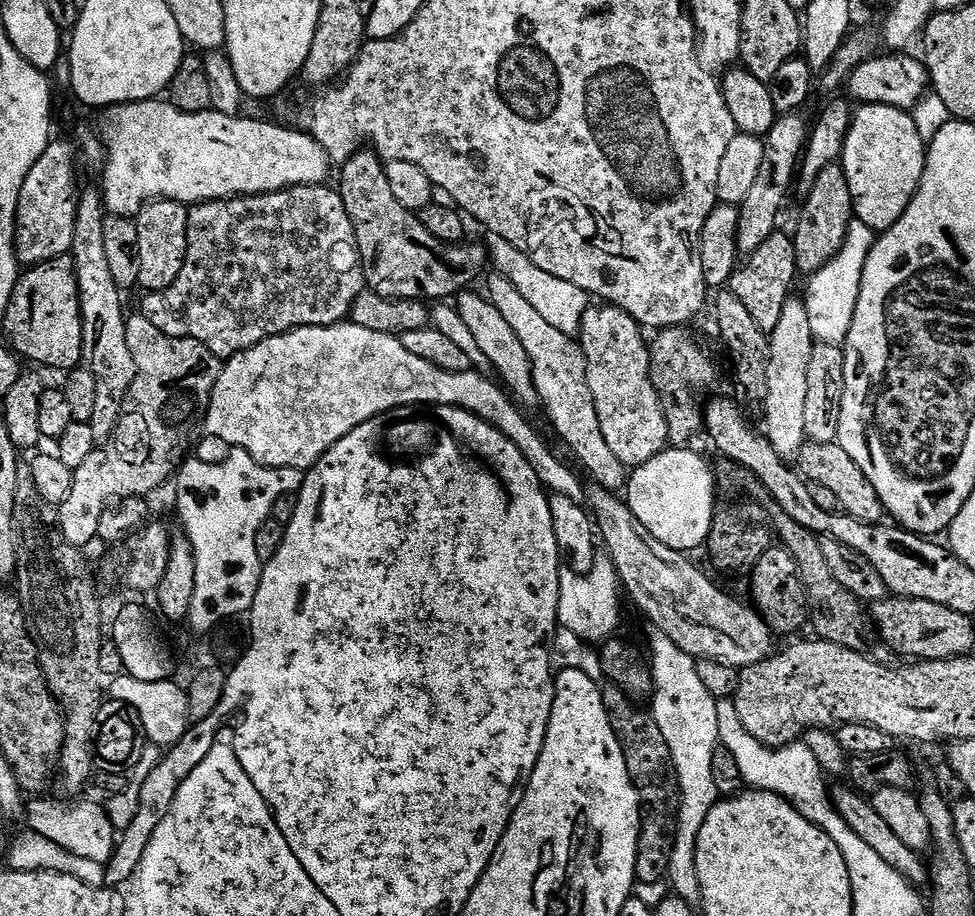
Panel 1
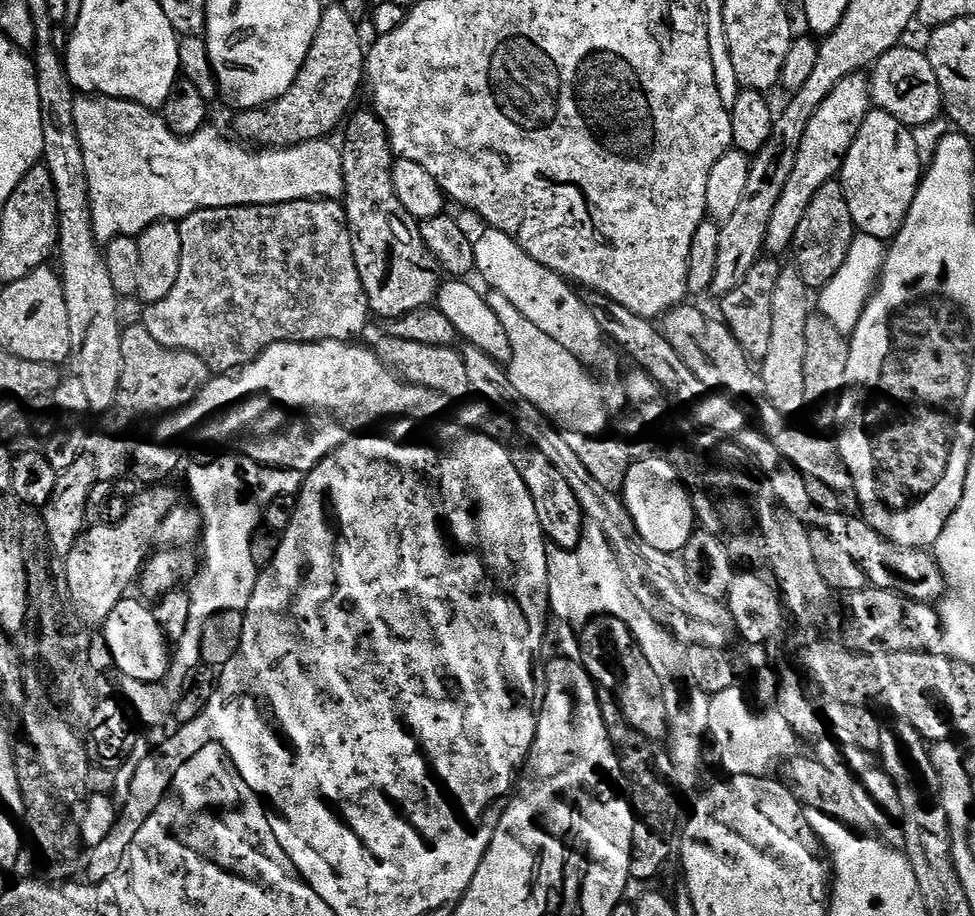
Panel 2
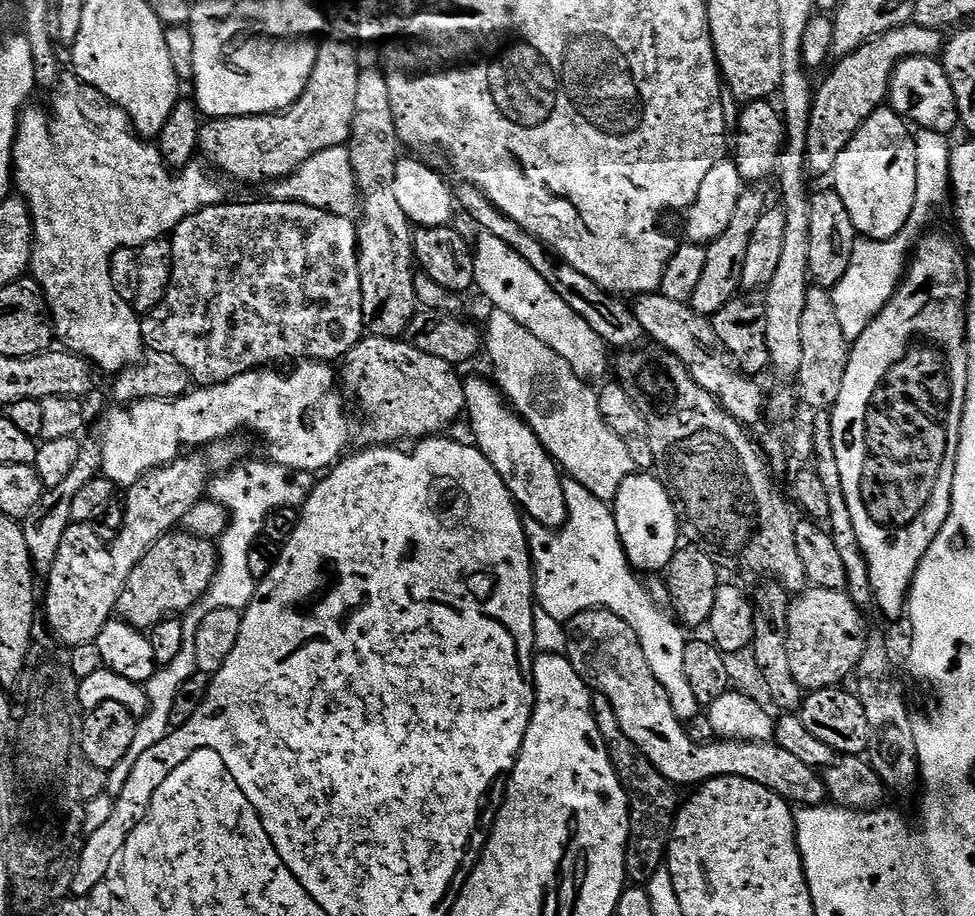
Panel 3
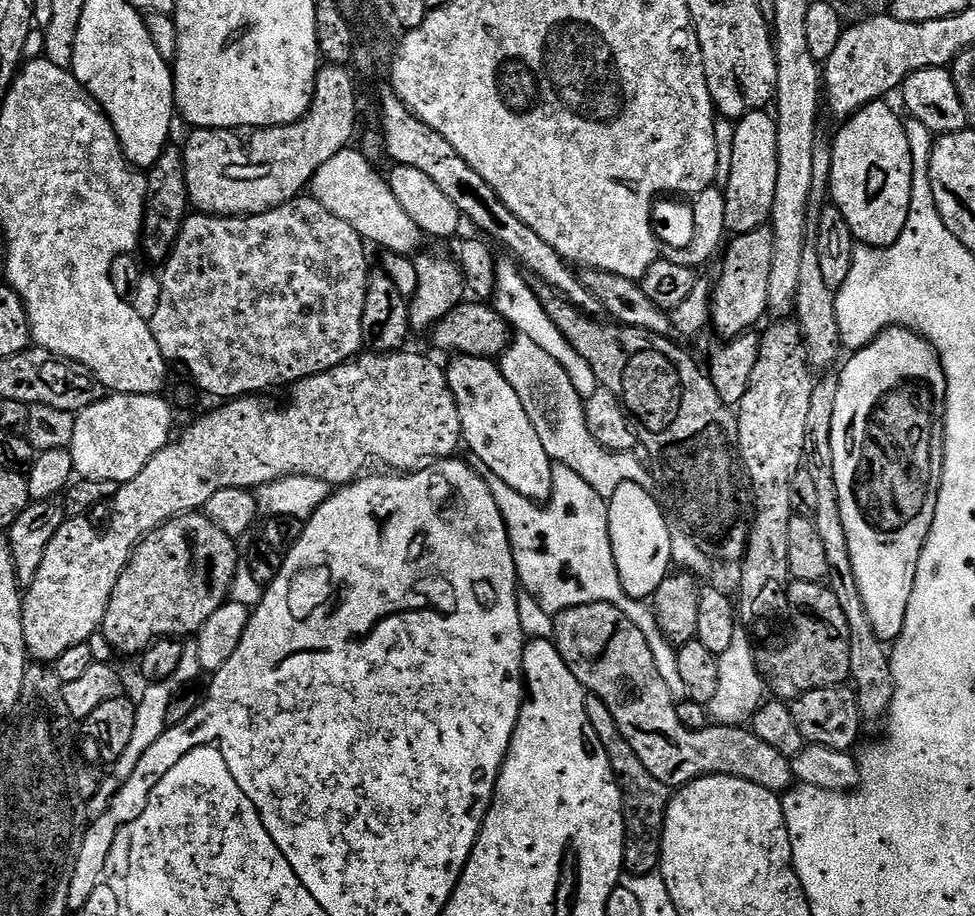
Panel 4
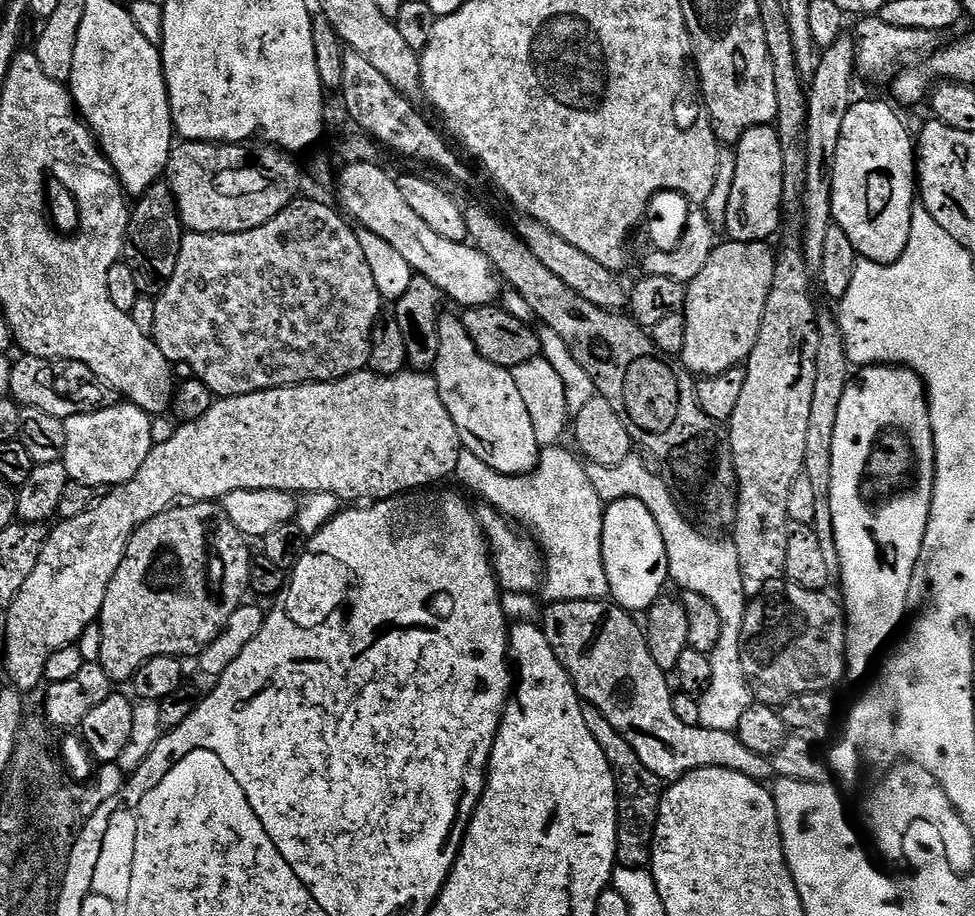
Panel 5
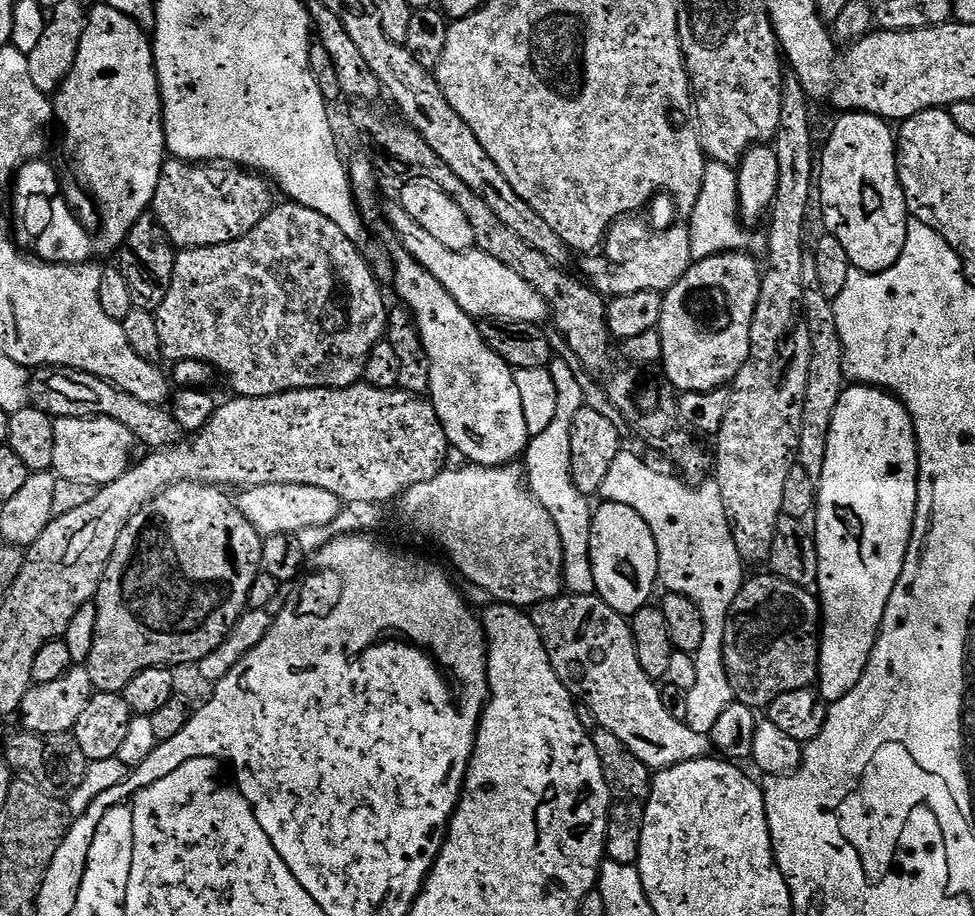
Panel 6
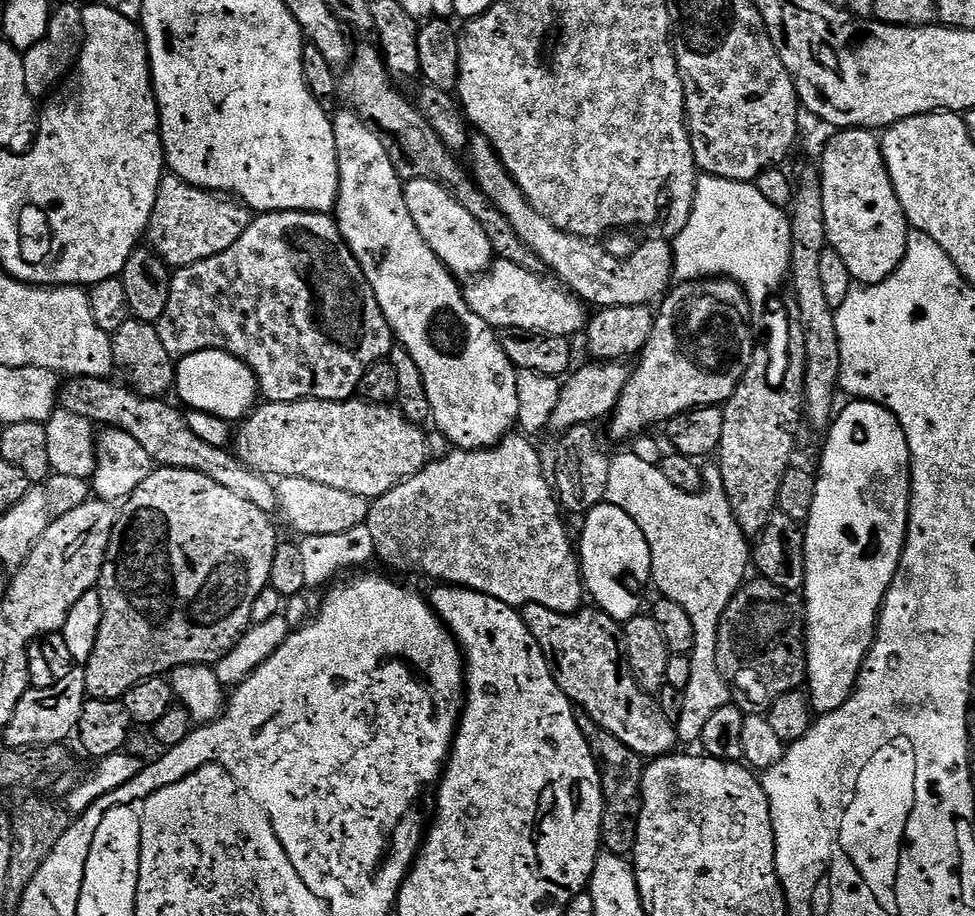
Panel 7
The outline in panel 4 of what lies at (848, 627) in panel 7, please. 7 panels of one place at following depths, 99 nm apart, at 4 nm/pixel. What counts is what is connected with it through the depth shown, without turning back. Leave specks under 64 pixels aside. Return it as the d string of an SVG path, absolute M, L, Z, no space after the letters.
M886 328L874 342L864 348L857 348L838 372L838 402L834 402L834 422L832 423L832 457L834 458L834 482L838 486L838 506L842 526L846 528L846 546L850 546L850 563L854 566L854 578L858 580L858 591L862 594L862 603L866 606L866 615L877 638L885 642L895 642L902 634L906 622L906 606L914 590L914 578L918 574L918 558L922 546L930 534L934 522L934 510L938 506L938 490L942 482L944 465L944 403L946 402L946 374L940 365L938 354L932 349L932 343L917 332L908 328Z

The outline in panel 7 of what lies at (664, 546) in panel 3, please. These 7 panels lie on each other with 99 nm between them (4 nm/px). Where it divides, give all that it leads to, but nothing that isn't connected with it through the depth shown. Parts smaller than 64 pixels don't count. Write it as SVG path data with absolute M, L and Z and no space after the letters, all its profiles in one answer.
M607 502L594 506L584 517L584 525L578 536L578 559L580 574L589 597L594 599L595 607L600 608L610 618L618 621L628 620L641 611L640 599L644 596L644 587L649 587L652 579L652 559L646 534L618 506Z

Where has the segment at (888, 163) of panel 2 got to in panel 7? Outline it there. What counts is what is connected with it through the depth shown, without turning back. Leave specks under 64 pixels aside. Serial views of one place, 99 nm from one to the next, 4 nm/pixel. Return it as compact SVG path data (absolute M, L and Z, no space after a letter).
M845 128L832 134L820 156L818 171L828 247L838 250L842 262L846 262L846 270L850 270L857 285L881 284L885 278L894 274L906 254L910 225L894 194L877 133L867 128Z

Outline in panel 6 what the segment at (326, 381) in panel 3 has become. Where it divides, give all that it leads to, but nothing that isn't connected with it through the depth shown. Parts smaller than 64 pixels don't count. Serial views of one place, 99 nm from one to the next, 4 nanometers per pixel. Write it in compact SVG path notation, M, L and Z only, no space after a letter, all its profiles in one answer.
M87 416L86 418L66 418L59 417L54 426L54 462L52 468L55 475L62 479L69 479L71 482L92 483L99 486L114 482L118 478L122 478L122 474L127 472L130 465L133 463L134 455L132 456L132 447L137 447L138 441L134 434L130 434L130 430L126 430L126 426L122 426L122 422L114 422L114 418L106 418L105 416Z

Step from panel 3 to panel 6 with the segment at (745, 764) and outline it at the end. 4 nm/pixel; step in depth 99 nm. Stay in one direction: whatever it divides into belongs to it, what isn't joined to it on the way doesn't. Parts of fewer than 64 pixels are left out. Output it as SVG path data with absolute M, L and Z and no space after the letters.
M561 594L552 600L543 600L542 603L535 605L531 609L530 615L534 626L538 630L538 634L542 638L542 642L546 646L546 654L550 658L550 662L554 666L554 670L558 674L558 678L566 686L566 690L571 692L577 701L582 702L592 711L592 716L596 719L595 723L601 728L610 730L610 734L614 734L614 738L618 738L630 750L630 754L634 754L634 758L638 758L649 770L659 770L661 768L673 768L682 762L690 762L691 760L702 760L709 755L710 740L708 736L698 734L694 730L690 730L687 723L679 715L676 716L670 709L664 705L664 700L660 697L661 685L650 678L650 674L646 674L646 670L642 670L642 662L638 662L638 654L634 646L634 638L632 637L632 625L618 610L611 608L601 596L595 594L591 596L574 596L571 594Z

